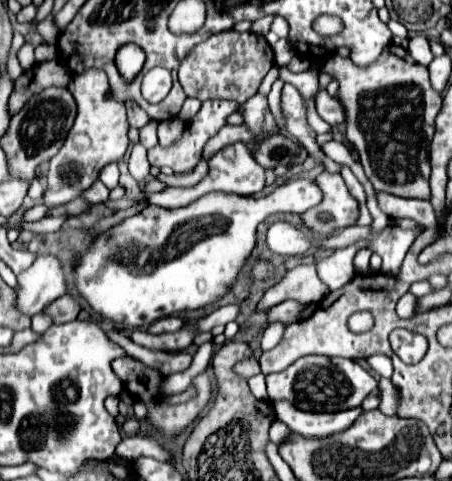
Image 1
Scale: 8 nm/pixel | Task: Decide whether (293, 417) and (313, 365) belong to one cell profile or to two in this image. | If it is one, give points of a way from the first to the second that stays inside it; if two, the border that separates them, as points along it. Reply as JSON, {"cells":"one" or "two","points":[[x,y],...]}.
{"cells":"two","points":[[271,401],[288,400],[297,408],[307,412],[331,413],[361,407]]}

